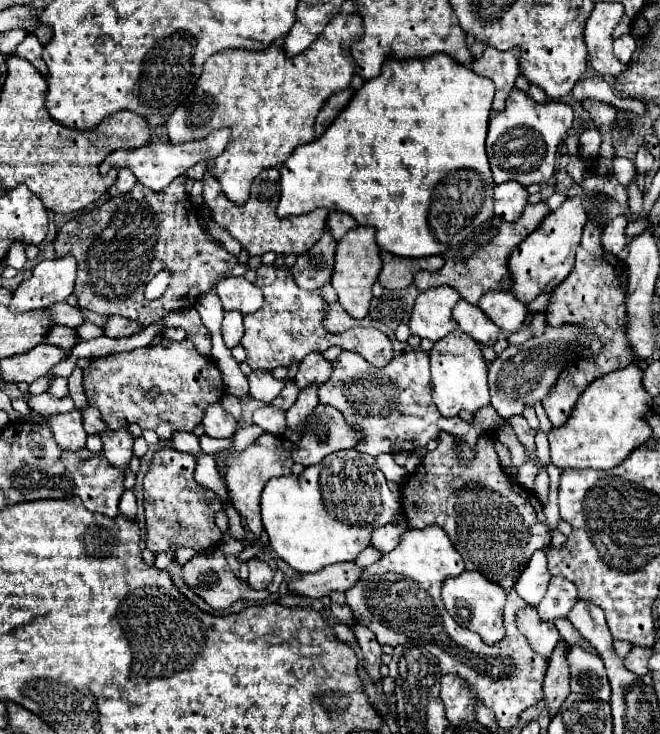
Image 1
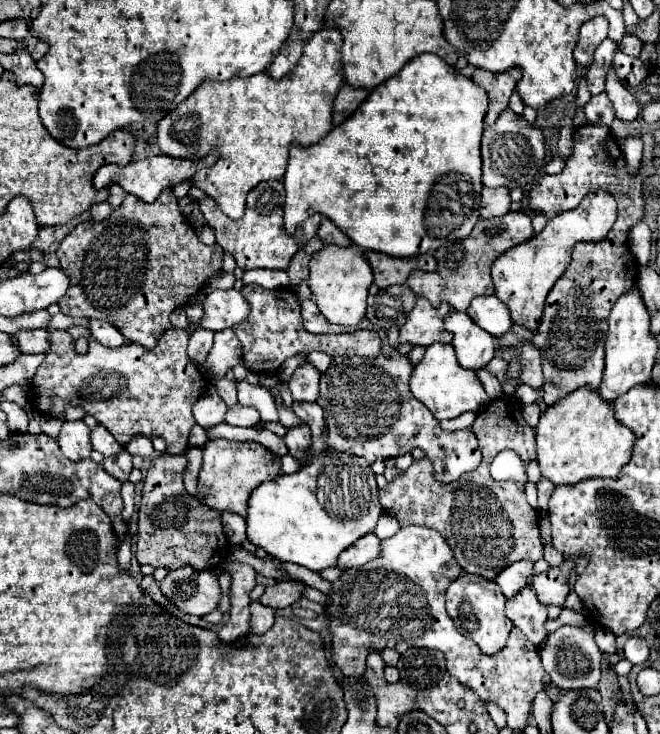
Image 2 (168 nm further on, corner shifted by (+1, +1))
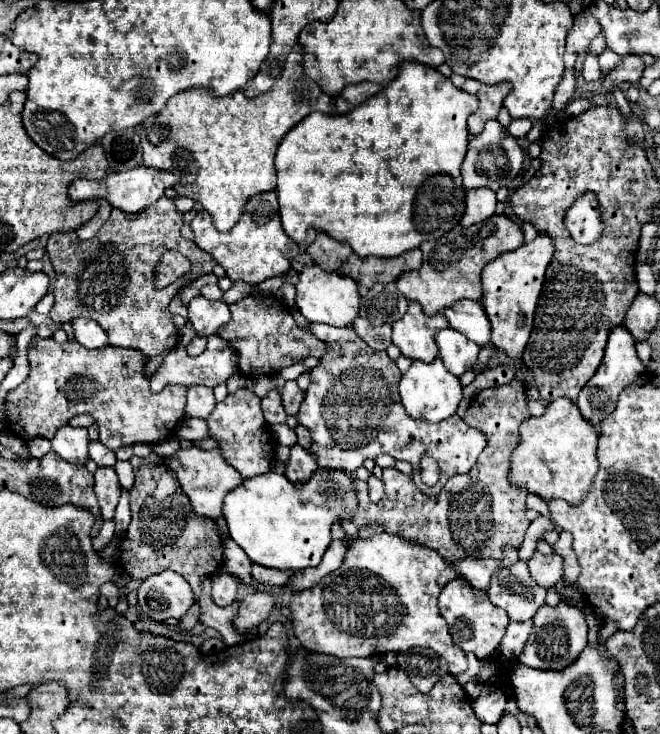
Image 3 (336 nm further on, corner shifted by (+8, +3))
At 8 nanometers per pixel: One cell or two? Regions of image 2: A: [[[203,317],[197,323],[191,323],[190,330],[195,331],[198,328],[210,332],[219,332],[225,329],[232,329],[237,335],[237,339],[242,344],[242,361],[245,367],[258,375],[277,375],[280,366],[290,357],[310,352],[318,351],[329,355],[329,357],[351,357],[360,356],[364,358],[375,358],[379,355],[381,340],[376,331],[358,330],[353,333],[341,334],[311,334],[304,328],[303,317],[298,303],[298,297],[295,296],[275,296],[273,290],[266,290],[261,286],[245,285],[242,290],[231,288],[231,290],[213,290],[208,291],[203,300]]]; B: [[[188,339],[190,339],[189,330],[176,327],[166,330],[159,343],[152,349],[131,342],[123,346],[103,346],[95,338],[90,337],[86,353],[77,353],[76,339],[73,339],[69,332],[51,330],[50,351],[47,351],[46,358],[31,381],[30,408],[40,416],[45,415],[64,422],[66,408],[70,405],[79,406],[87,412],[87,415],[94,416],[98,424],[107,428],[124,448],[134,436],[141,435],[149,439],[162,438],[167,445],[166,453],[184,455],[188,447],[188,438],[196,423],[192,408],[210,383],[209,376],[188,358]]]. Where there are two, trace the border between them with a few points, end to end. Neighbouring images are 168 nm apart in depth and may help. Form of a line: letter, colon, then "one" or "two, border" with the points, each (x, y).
A: two, border (240, 291), (249, 310), (245, 317), (231, 328)
B: one

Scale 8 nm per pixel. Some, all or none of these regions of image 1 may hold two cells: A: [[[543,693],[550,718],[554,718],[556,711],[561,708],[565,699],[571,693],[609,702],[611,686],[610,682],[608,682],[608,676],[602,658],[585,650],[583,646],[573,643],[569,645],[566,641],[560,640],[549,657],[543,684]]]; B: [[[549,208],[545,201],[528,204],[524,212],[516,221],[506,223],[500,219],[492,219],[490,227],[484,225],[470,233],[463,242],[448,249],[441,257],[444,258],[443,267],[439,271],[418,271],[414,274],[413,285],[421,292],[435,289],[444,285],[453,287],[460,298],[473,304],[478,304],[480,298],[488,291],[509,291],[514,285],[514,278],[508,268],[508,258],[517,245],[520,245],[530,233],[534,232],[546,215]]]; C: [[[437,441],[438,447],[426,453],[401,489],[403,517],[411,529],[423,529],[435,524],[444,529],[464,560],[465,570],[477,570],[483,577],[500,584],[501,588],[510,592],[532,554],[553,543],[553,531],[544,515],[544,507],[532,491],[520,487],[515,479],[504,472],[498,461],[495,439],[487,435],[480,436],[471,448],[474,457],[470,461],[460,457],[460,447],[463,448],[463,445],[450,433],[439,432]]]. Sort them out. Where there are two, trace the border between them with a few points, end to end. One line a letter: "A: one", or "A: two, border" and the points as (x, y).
A: two, border (570, 645), (568, 647), (567, 663), (570, 672), (569, 685), (571, 692)
B: one
C: one

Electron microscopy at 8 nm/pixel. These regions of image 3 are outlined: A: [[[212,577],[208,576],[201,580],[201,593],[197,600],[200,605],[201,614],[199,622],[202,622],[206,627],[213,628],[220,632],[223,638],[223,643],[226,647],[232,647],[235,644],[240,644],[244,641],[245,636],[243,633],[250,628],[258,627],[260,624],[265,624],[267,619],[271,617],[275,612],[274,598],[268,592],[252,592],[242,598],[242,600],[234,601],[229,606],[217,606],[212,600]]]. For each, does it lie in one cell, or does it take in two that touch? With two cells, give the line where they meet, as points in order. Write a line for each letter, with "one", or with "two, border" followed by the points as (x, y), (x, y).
A: two, border (239, 602), (232, 624), (242, 633)

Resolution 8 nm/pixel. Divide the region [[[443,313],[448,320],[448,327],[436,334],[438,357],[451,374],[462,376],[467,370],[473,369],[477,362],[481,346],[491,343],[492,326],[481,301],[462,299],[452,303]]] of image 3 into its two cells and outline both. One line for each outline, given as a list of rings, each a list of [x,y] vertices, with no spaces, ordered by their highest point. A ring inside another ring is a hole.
[[[462,299],[452,303],[443,313],[449,326],[460,331],[480,346],[491,343],[492,326],[481,301]]]
[[[448,325],[436,334],[438,357],[451,374],[462,376],[467,370],[473,369],[477,362],[481,346],[467,336]]]

